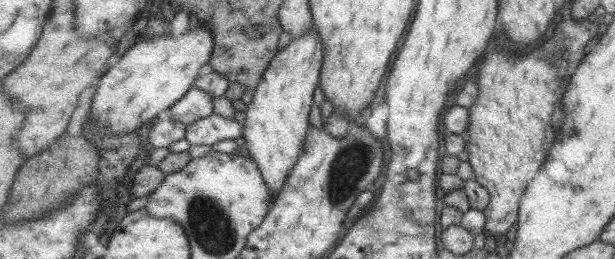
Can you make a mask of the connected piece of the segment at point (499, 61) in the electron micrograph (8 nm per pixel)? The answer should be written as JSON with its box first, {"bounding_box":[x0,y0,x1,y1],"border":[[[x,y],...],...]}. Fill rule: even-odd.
{"bounding_box":[465,18,597,237],"border":[[[573,18],[569,20],[560,21],[557,23],[552,36],[544,44],[542,44],[538,49],[530,51],[530,53],[524,53],[520,57],[514,57],[513,53],[502,53],[502,51],[496,51],[495,49],[491,53],[486,54],[486,57],[483,58],[483,61],[478,67],[477,77],[474,81],[477,83],[479,94],[477,95],[476,100],[472,102],[472,106],[468,108],[469,114],[469,126],[467,127],[467,139],[465,142],[465,151],[468,153],[467,162],[471,165],[473,169],[473,181],[479,183],[484,189],[489,193],[489,202],[488,205],[481,211],[485,215],[485,226],[483,227],[483,235],[488,237],[491,235],[493,237],[504,235],[514,223],[517,222],[517,213],[519,210],[519,203],[528,182],[532,180],[532,175],[538,171],[538,167],[544,163],[546,155],[548,155],[548,149],[552,147],[554,143],[554,137],[556,137],[556,131],[560,129],[562,125],[562,103],[558,97],[562,97],[564,93],[564,87],[562,83],[566,83],[570,79],[570,73],[578,66],[578,63],[582,62],[584,58],[584,46],[588,43],[588,40],[591,40],[596,33],[597,25],[591,21],[591,18],[584,18],[580,20],[574,20]]]}

